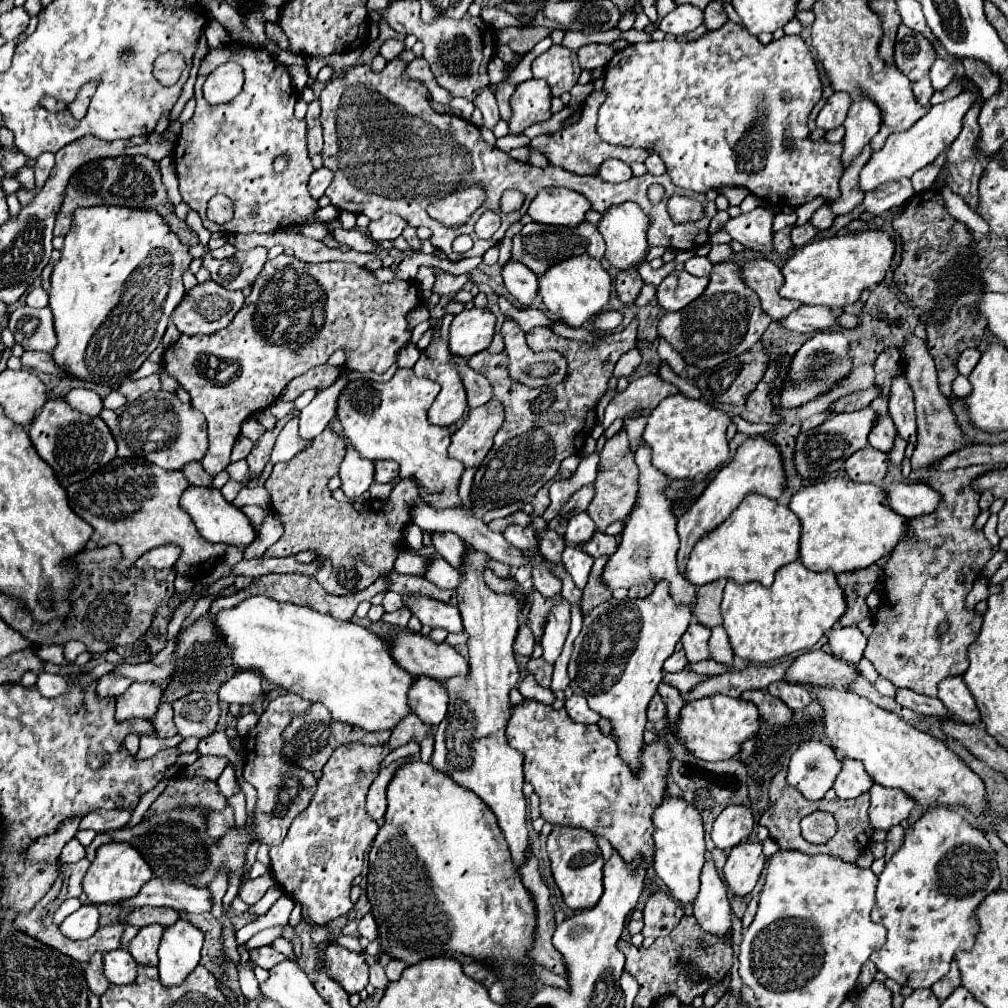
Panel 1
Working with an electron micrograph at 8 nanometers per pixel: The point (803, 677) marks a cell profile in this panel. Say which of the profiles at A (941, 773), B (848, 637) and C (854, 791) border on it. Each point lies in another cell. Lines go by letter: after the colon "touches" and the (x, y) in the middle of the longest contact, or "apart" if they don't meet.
A: touches (829, 686)
B: touches (842, 659)
C: apart

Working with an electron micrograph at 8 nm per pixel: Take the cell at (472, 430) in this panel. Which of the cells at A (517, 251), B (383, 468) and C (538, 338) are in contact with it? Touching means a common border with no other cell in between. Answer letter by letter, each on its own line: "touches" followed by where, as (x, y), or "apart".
A: apart
B: apart
C: touches (497, 430)

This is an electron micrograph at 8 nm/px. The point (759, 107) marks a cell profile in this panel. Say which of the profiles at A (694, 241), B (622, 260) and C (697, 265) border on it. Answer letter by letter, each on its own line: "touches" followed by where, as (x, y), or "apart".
A: touches (682, 188)
B: apart
C: apart

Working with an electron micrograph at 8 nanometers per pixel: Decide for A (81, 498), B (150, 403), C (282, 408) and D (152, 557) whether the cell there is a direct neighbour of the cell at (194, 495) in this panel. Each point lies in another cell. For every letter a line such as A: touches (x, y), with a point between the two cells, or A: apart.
A: touches (194, 523)
B: apart
C: apart
D: apart

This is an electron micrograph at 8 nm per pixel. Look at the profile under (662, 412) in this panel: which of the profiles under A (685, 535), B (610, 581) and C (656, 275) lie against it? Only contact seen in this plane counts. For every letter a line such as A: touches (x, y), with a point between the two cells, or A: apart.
A: touches (723, 464)
B: touches (652, 461)
C: apart

